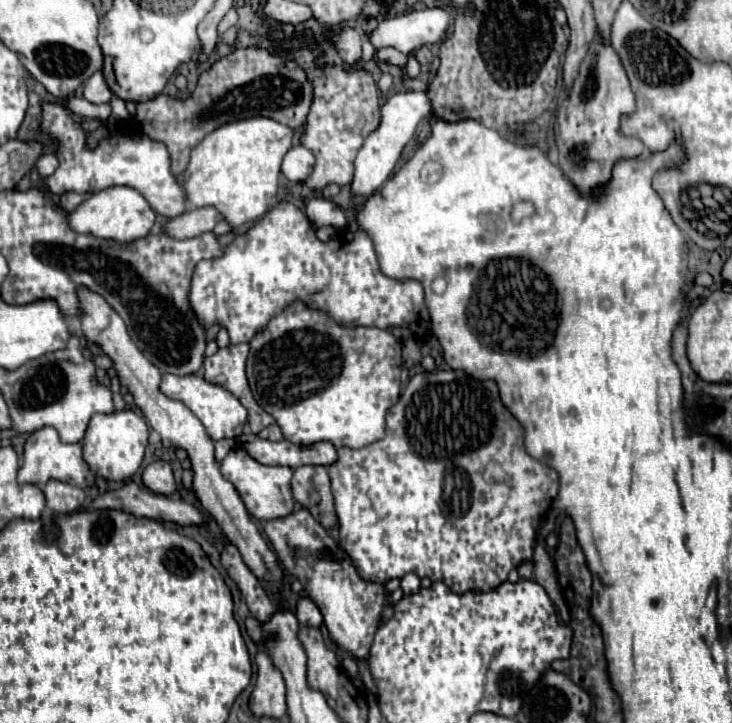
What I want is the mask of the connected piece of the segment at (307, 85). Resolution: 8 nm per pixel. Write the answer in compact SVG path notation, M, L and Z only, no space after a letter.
M248 47L236 49L202 73L196 91L188 99L158 95L152 101L138 103L134 119L146 137L166 145L172 159L172 173L178 177L188 167L190 151L216 127L236 119L262 115L296 129L306 123L312 97L314 87L296 61L286 61L258 47Z

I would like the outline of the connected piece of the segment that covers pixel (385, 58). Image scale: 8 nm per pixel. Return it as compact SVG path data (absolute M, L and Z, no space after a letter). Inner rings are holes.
M392 47L378 50L377 57L381 62L388 62L399 67L404 67L407 62L407 56Z

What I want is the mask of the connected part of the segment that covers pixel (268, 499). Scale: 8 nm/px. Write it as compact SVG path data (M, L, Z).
M234 447L224 461L220 463L222 467L222 475L238 489L246 509L250 515L254 515L256 519L278 519L278 517L286 517L294 511L294 497L292 497L292 469L290 467L268 467L258 463L256 459L252 459L244 449Z

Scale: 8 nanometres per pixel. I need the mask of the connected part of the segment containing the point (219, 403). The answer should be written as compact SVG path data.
M166 373L162 377L160 389L164 389L164 393L168 397L172 397L172 399L180 399L202 421L208 437L214 439L214 441L220 441L224 437L228 437L228 439L240 437L248 427L248 411L246 411L246 407L228 389L204 381L204 377L198 375L198 373L188 375L188 377L178 377L178 375Z

